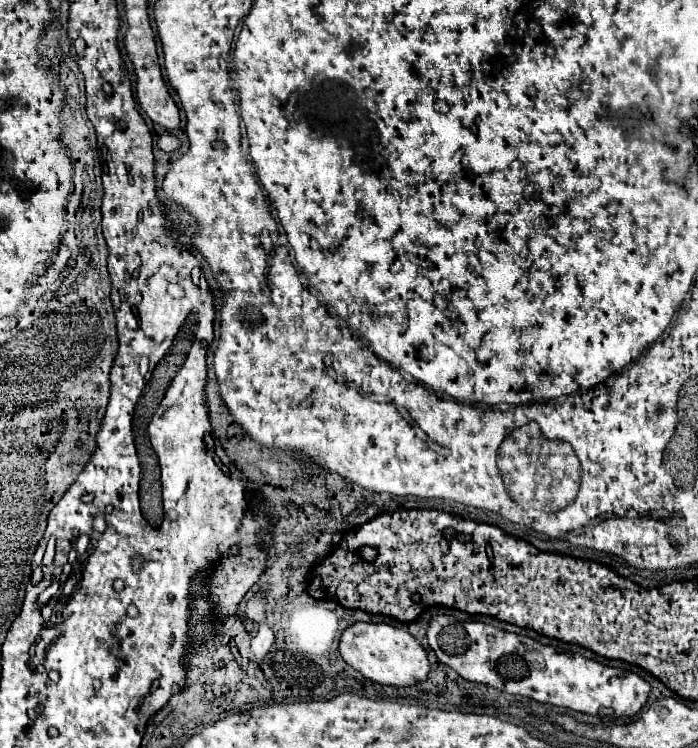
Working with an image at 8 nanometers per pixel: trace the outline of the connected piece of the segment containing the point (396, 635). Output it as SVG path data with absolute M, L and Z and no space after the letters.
M356 622L348 626L340 638L340 654L346 664L358 670L372 682L390 684L390 686L412 686L422 682L430 674L428 654L422 644L406 630L400 630L392 624L374 624L374 622Z

